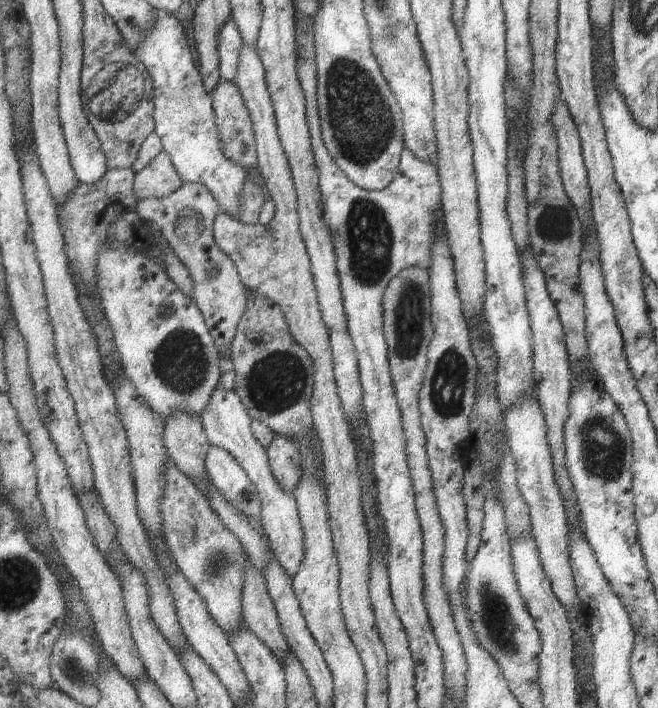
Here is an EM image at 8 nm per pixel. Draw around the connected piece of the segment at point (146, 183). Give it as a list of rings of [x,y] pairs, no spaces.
[[[165,150],[141,172],[134,173],[133,180],[133,196],[139,200],[167,198],[177,192],[184,183],[172,162],[172,157]]]

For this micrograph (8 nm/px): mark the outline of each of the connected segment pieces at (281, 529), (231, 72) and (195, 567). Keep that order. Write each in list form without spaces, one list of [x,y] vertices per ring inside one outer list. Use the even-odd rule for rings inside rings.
[[[217,386],[217,391],[213,392],[211,402],[201,414],[205,434],[213,446],[225,448],[249,475],[249,480],[253,481],[255,488],[259,490],[263,509],[263,524],[265,534],[269,538],[269,543],[275,557],[281,562],[281,566],[287,570],[291,580],[297,576],[303,560],[305,560],[305,532],[301,526],[301,516],[299,512],[298,500],[293,492],[287,492],[277,478],[273,476],[273,471],[269,462],[268,449],[263,448],[260,440],[257,440],[252,431],[252,416],[249,416],[248,409],[245,408],[243,400],[233,389],[225,390],[222,386]]]
[[[233,17],[227,20],[223,30],[219,32],[219,56],[221,56],[221,76],[229,82],[235,82],[239,63],[241,62],[241,48],[244,37],[240,28],[235,24]]]
[[[175,462],[165,464],[165,468],[161,516],[165,522],[165,539],[175,562],[201,594],[209,614],[226,635],[239,626],[247,627],[243,616],[243,591],[245,566],[250,559],[245,546],[213,510],[207,496]]]

